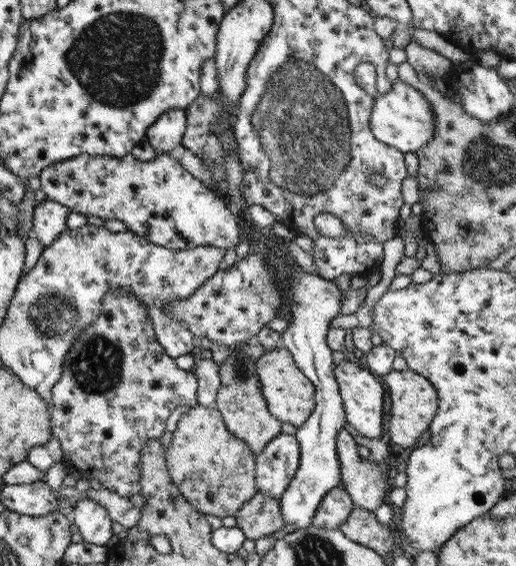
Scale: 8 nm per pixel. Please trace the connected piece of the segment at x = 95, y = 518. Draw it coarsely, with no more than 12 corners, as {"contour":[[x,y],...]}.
{"contour":[[95,500],[73,504],[72,523],[84,543],[114,540],[110,517]]}

